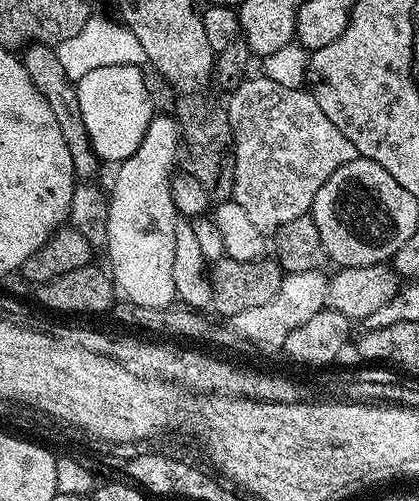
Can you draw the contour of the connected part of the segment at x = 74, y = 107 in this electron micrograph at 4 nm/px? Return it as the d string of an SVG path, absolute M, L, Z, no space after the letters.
M30 43L19 55L23 69L27 69L27 77L35 84L35 89L47 97L47 105L51 105L51 113L55 113L55 121L59 121L59 129L63 129L63 141L67 141L67 150L71 153L71 165L74 176L81 181L94 178L99 160L93 142L89 139L89 130L83 121L83 113L79 113L79 97L74 80L67 77L63 64L59 61L56 50L45 43Z

